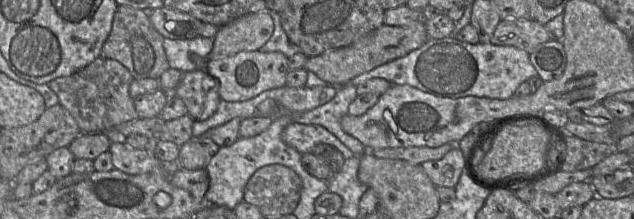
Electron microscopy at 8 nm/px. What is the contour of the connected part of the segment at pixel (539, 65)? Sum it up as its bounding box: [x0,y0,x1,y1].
[529,39,566,82]

